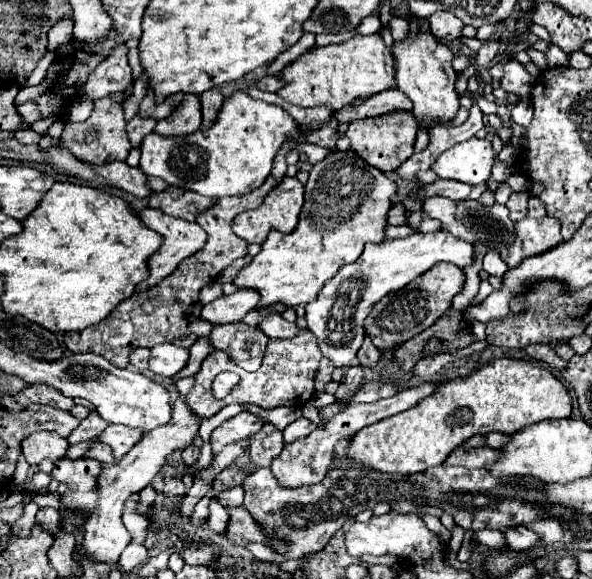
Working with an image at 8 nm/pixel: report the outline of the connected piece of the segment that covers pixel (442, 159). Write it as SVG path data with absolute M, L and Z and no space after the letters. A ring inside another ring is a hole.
M472 137L444 151L432 165L432 171L436 171L442 179L480 185L490 179L494 157L496 155L488 139Z

